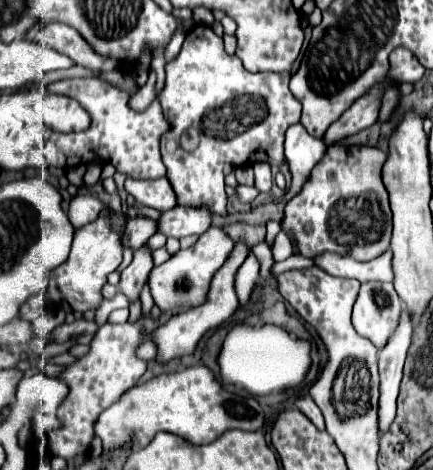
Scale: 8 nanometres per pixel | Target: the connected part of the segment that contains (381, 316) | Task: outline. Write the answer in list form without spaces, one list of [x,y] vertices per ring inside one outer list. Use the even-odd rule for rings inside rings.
[[[368,282],[360,288],[352,324],[360,336],[368,338],[376,348],[382,348],[390,340],[390,334],[394,334],[402,310],[402,300],[394,292],[394,286]]]

